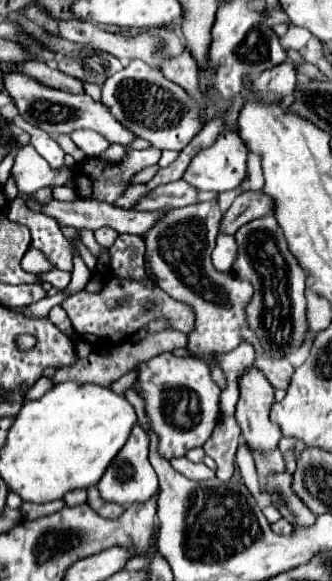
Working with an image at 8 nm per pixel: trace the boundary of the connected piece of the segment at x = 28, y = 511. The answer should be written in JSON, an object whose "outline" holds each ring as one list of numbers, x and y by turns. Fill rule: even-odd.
{"outline":[[60,500,60,502,48,502,48,504,32,504,32,502,24,502,22,508,20,508,20,512,24,514,26,520,32,520,32,518,40,518,40,516,54,514,54,512,58,512,62,506,64,506,64,500]]}

